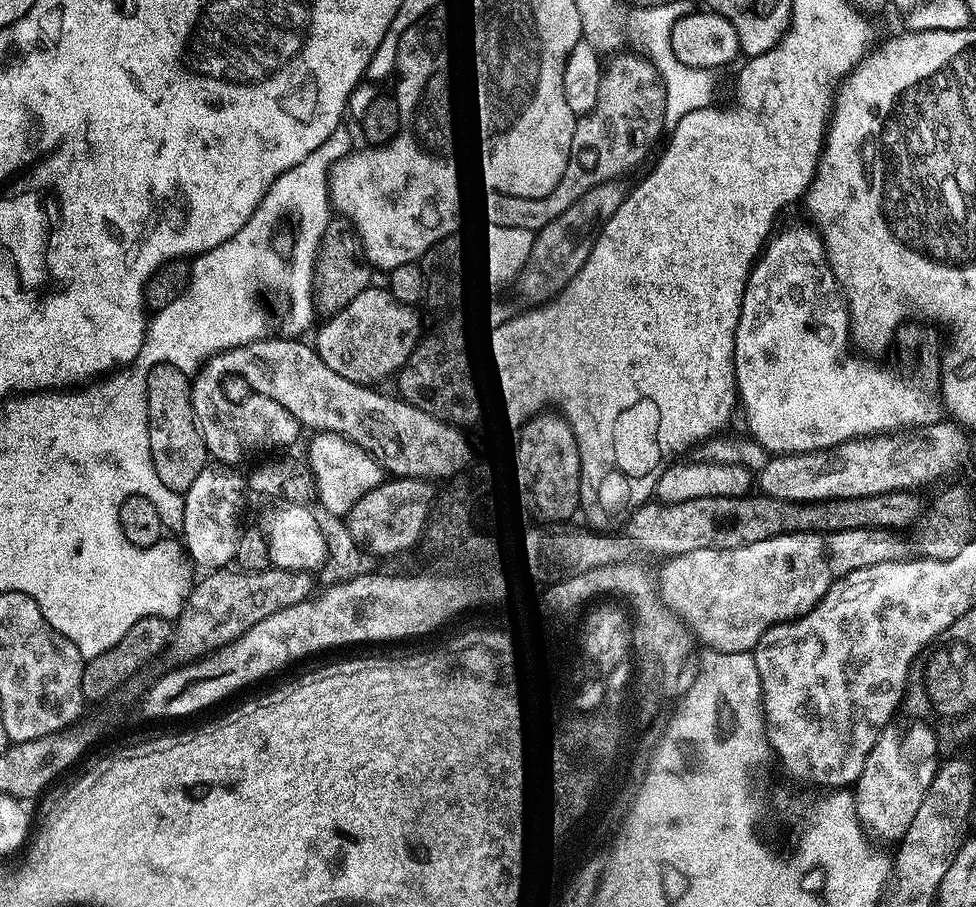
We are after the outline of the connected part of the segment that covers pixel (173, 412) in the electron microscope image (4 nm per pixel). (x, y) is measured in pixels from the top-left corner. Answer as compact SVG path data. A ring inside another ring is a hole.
M156 364L145 384L145 419L148 421L151 461L158 480L169 493L187 492L194 478L206 466L208 453L196 421L193 387L189 375L169 364Z

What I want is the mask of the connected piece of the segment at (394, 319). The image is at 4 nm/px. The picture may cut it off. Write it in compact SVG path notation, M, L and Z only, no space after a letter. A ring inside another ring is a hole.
M369 286L338 314L320 328L314 347L325 364L358 385L368 386L382 377L388 378L398 358L406 351L409 335L422 325L422 318L408 304L399 304L388 292Z

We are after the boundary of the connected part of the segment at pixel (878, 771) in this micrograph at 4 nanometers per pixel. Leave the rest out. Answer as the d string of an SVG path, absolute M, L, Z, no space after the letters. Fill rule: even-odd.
M916 724L905 736L899 736L895 727L889 726L866 758L866 766L854 785L854 795L856 813L869 837L877 841L899 842L910 830L910 824L918 814L918 806L922 806L922 798L926 798L930 790L930 782L934 782L938 767L936 755L940 752L940 744L936 741L937 733L929 728Z

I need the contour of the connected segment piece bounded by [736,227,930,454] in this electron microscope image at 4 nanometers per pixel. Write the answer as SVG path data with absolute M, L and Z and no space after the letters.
M788 228L784 233L773 235L770 243L763 249L762 255L748 275L747 294L744 296L744 306L740 315L738 330L736 331L736 383L738 385L738 400L748 411L748 428L751 439L767 450L775 450L780 454L795 454L797 452L811 452L822 448L831 448L841 440L854 440L865 436L880 434L883 427L890 424L911 419L920 420L930 413L930 404L916 389L894 380L892 376L871 368L868 364L856 363L847 359L846 351L850 349L850 321L848 319L848 304L845 301L842 285L830 263L824 242L819 231L808 228Z

